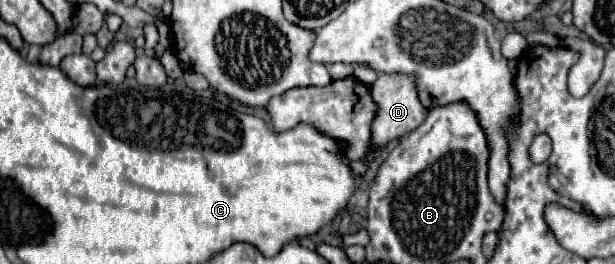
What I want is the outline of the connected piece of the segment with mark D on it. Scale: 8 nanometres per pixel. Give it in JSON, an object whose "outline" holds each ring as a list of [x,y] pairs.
{"outline":[[[379,74],[377,82],[371,86],[371,96],[373,96],[373,102],[377,104],[377,112],[371,122],[369,154],[379,150],[381,146],[385,146],[389,140],[409,134],[427,116],[427,110],[421,106],[421,102],[417,100],[417,94],[415,94],[415,78],[407,78],[403,74]]]}

